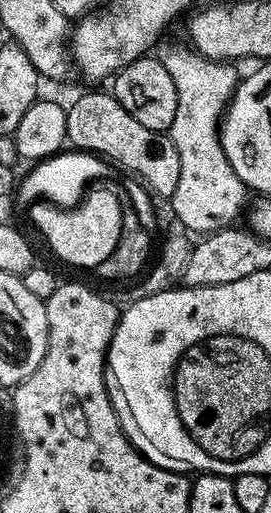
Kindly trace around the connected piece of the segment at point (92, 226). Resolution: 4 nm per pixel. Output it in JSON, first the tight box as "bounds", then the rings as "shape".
{"bounds":[28,189,121,268],"shape":[[[90,189],[81,201],[72,208],[62,208],[47,201],[36,201],[28,207],[31,221],[37,225],[45,242],[69,266],[89,266],[95,268],[115,252],[121,231],[121,209],[117,190]]]}

